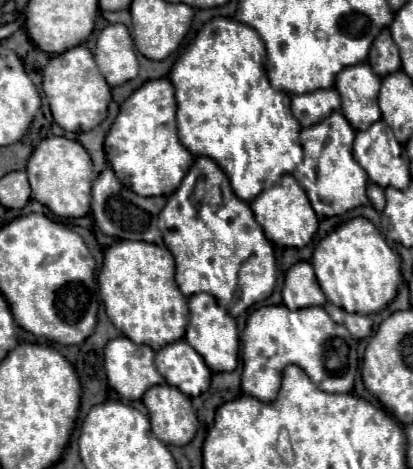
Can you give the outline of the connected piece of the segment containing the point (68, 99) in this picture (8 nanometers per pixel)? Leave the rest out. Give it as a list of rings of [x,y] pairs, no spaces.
[[[74,46],[62,54],[50,58],[42,72],[42,90],[48,98],[54,122],[66,132],[88,132],[96,128],[108,110],[108,102],[112,100],[110,86],[104,76],[100,76],[94,56],[86,46]]]

